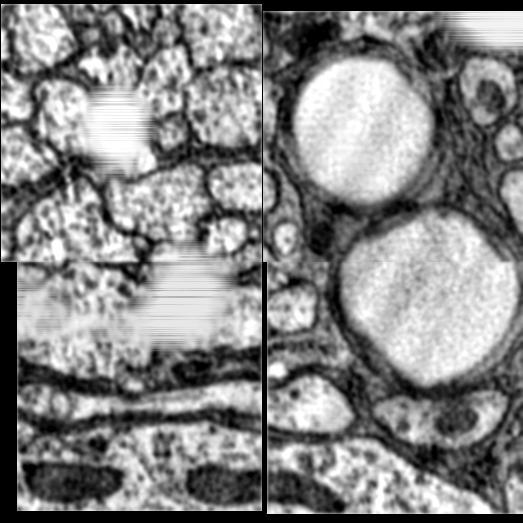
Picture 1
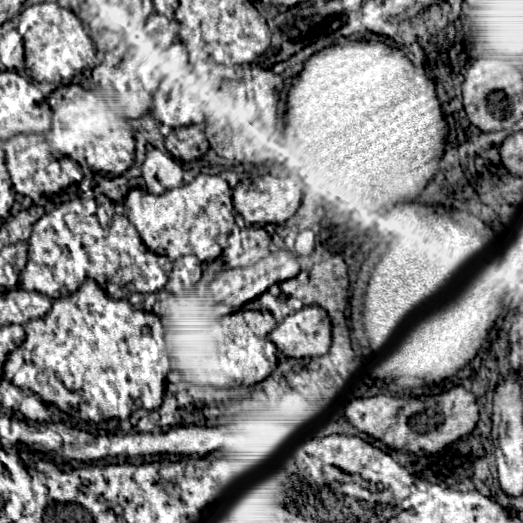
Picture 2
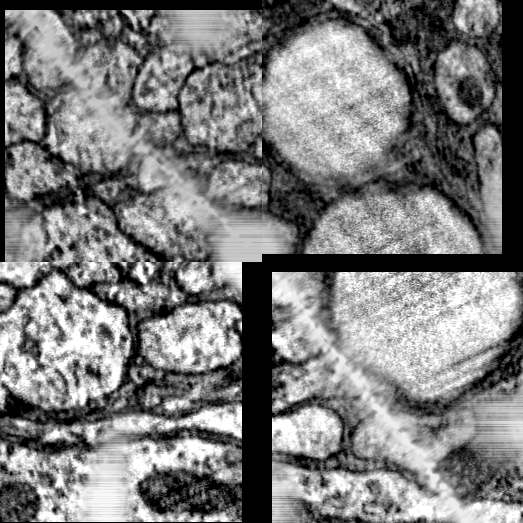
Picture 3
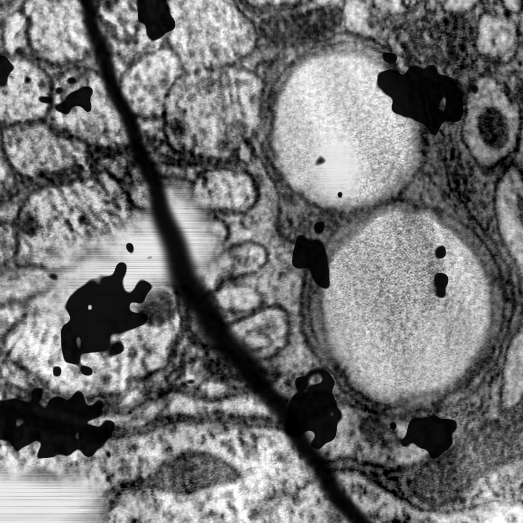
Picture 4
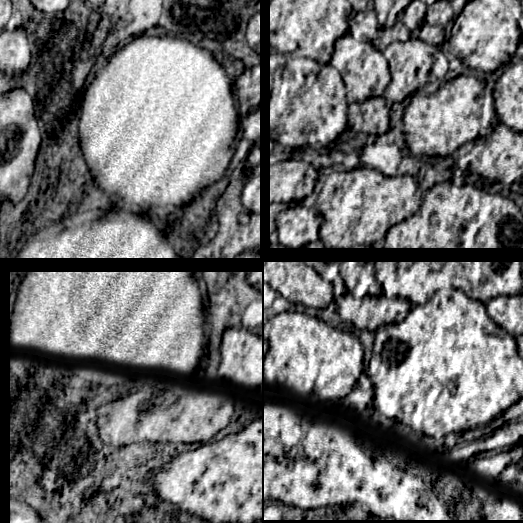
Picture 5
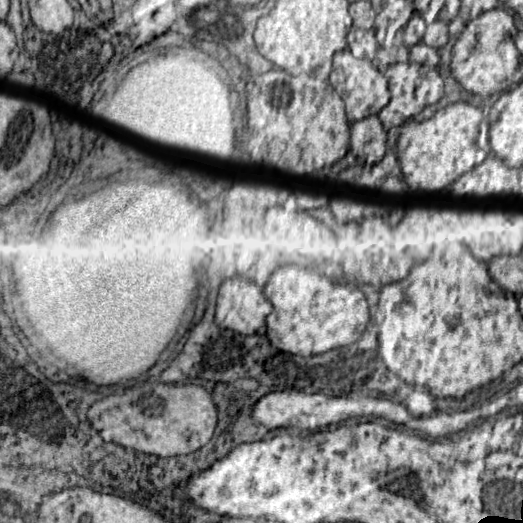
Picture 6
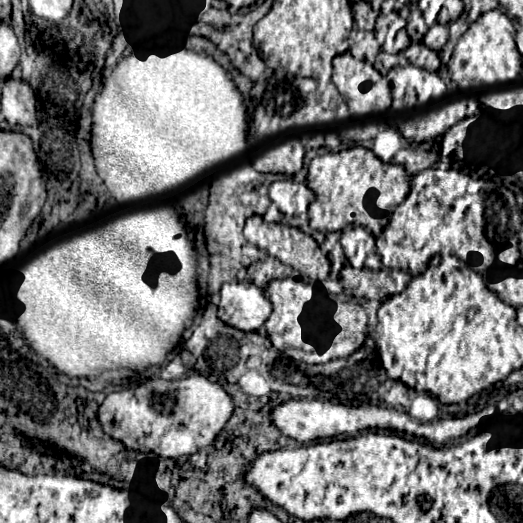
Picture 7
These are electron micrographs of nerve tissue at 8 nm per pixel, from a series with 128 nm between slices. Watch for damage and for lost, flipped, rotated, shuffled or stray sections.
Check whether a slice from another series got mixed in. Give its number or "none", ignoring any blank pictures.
none

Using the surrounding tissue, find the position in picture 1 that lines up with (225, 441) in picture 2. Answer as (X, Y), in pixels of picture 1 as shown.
(210, 403)

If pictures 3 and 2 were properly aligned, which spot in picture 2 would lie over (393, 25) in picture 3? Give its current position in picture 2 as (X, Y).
(424, 46)

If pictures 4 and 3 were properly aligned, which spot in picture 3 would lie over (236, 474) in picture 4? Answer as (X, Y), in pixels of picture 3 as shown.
(201, 491)

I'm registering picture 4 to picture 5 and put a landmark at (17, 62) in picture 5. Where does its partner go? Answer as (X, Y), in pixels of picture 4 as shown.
(492, 61)

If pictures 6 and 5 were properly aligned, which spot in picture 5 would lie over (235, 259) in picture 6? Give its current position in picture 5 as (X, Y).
(240, 317)

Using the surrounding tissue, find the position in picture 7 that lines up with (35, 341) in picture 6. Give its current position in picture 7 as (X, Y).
(31, 336)

